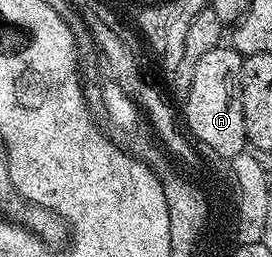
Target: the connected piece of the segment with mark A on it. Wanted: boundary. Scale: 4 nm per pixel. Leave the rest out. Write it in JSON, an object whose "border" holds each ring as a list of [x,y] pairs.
{"border":[[[226,43],[207,51],[200,63],[196,63],[194,74],[188,82],[190,90],[186,93],[184,125],[189,136],[199,146],[207,145],[216,156],[226,159],[233,159],[248,149],[244,131],[244,103],[240,103],[242,58],[241,53]]]}

